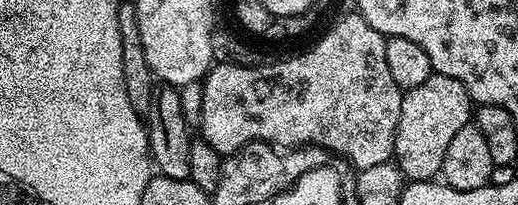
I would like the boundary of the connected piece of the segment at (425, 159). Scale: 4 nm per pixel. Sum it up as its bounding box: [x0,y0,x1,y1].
[393,73,473,181]

